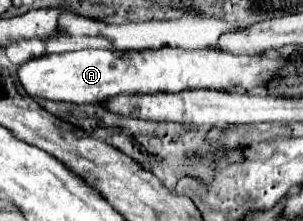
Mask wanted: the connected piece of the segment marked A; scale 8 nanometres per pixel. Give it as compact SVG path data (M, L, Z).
M162 47L162 49L144 49L144 51L104 51L104 49L84 49L72 53L50 53L34 57L18 67L18 79L30 97L42 97L52 101L70 101L70 103L100 103L118 93L156 93L156 91L182 91L182 89L228 89L240 85L244 89L266 87L272 75L282 75L282 65L286 61L280 57L276 61L260 57L236 57L218 49L180 49L180 47Z

